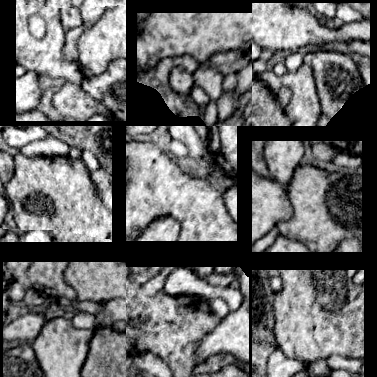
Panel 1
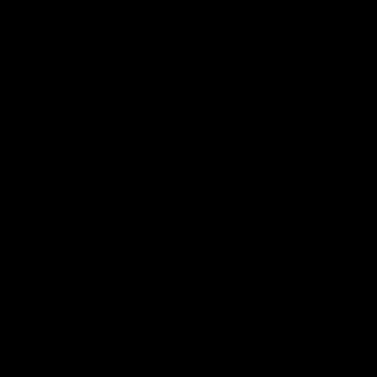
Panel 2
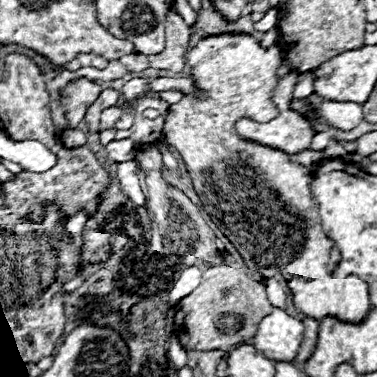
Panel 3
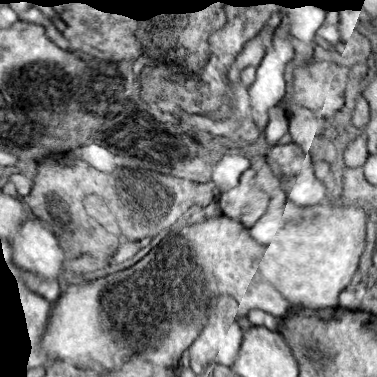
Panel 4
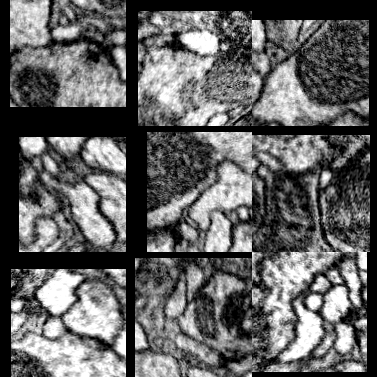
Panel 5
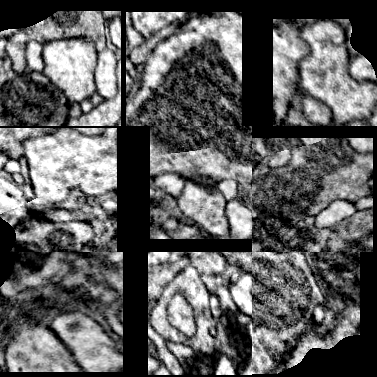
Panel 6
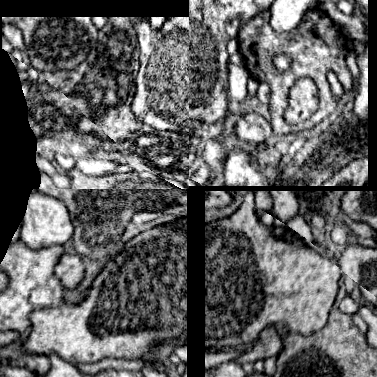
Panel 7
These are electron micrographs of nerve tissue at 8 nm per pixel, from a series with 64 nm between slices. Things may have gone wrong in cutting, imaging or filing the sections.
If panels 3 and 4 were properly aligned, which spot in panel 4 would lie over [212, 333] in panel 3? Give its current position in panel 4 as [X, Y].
[48, 189]

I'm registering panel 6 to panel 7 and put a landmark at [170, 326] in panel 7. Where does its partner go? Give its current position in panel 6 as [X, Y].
[161, 93]

